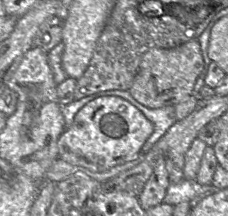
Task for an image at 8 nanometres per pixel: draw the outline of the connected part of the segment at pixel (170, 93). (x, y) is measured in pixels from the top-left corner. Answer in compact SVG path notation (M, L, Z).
M197 39L173 49L152 48L144 53L139 71L128 92L149 109L175 106L192 95L203 68L204 59Z

